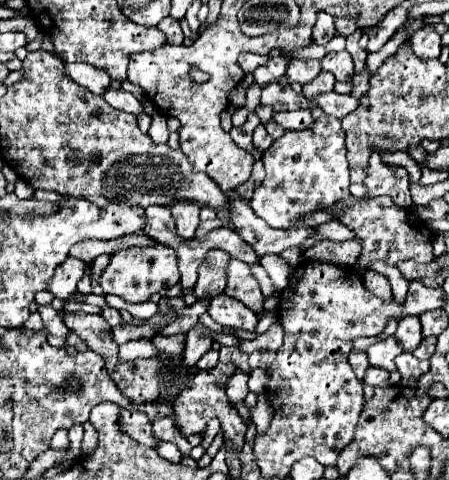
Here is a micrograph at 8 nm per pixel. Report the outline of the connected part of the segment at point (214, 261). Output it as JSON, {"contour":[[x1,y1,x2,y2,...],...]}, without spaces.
{"contour":[[212,249,208,251,208,257,202,261,198,269,198,281,194,287,196,297,216,297,224,291,226,287,226,269,228,269,228,253,222,249]]}

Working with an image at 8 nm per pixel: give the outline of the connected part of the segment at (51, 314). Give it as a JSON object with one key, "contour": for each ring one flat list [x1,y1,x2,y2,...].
{"contour":[[46,305,46,307,38,307,38,311,40,311,40,315,42,315,44,331,46,331,48,335,62,337,62,339,66,339,66,337,68,337,70,329,64,325,64,321,58,317,58,313,56,313,50,305]]}

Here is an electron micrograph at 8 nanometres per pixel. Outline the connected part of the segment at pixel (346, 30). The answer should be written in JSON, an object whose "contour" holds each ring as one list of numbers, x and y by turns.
{"contour":[[340,17,340,19,336,19,336,31,340,33,340,35,350,35,350,33,354,33,358,29,358,25,356,25,356,19,354,17]]}

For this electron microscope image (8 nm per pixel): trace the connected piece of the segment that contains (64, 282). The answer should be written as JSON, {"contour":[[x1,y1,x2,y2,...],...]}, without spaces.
{"contour":[[68,257,64,263,60,263,48,281,48,291,58,299,68,299,76,291,78,279,84,275,86,263,74,257]]}

